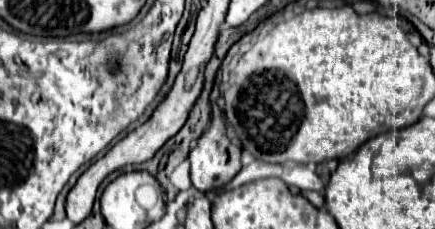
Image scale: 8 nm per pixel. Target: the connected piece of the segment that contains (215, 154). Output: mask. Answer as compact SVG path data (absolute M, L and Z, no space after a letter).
M213 116L209 130L189 152L193 186L205 194L225 186L241 170L239 158L241 148L227 140L223 118Z

